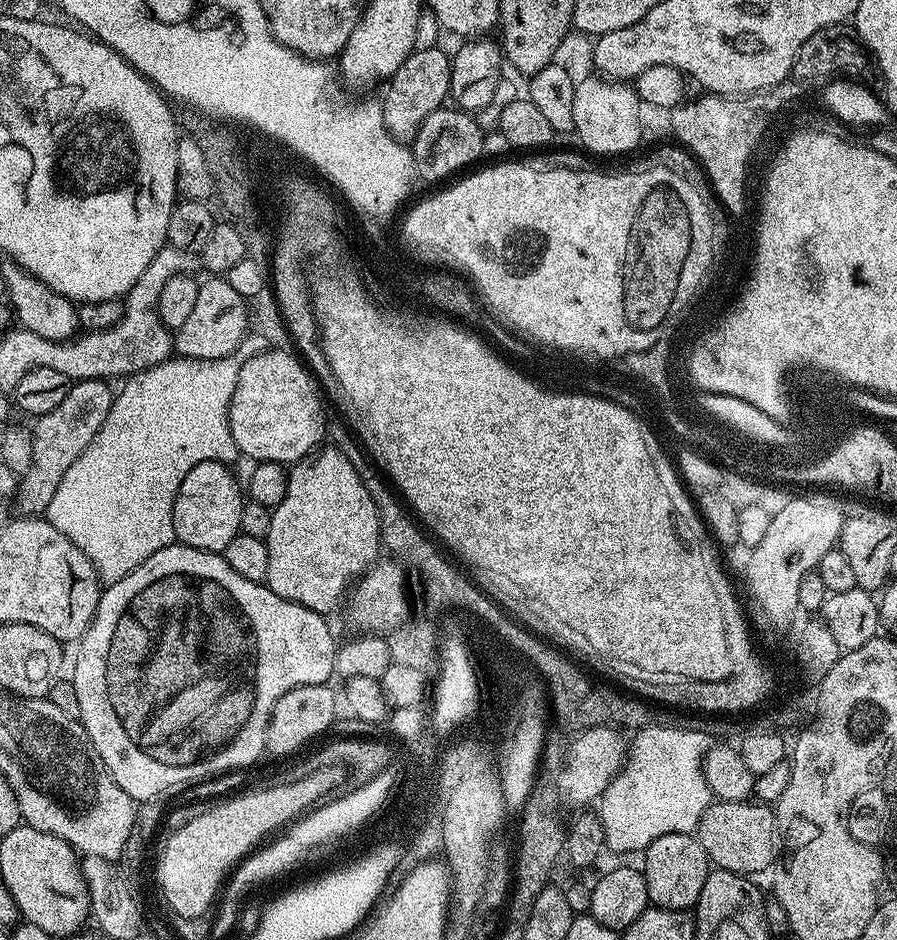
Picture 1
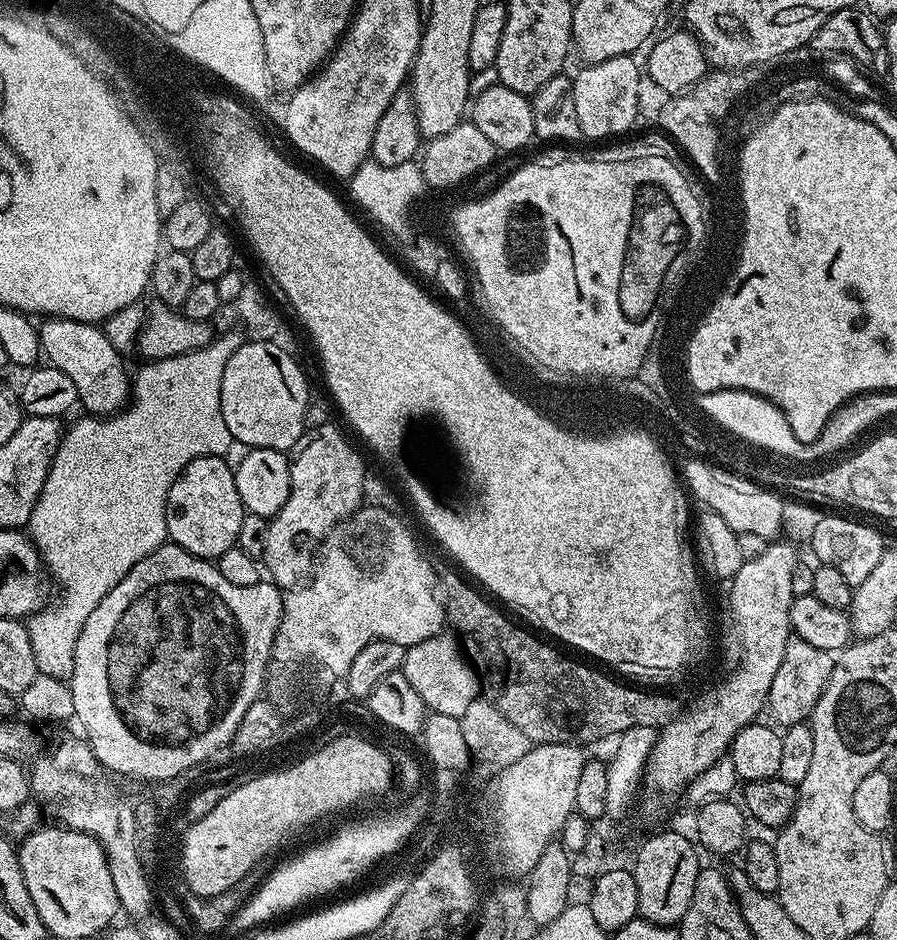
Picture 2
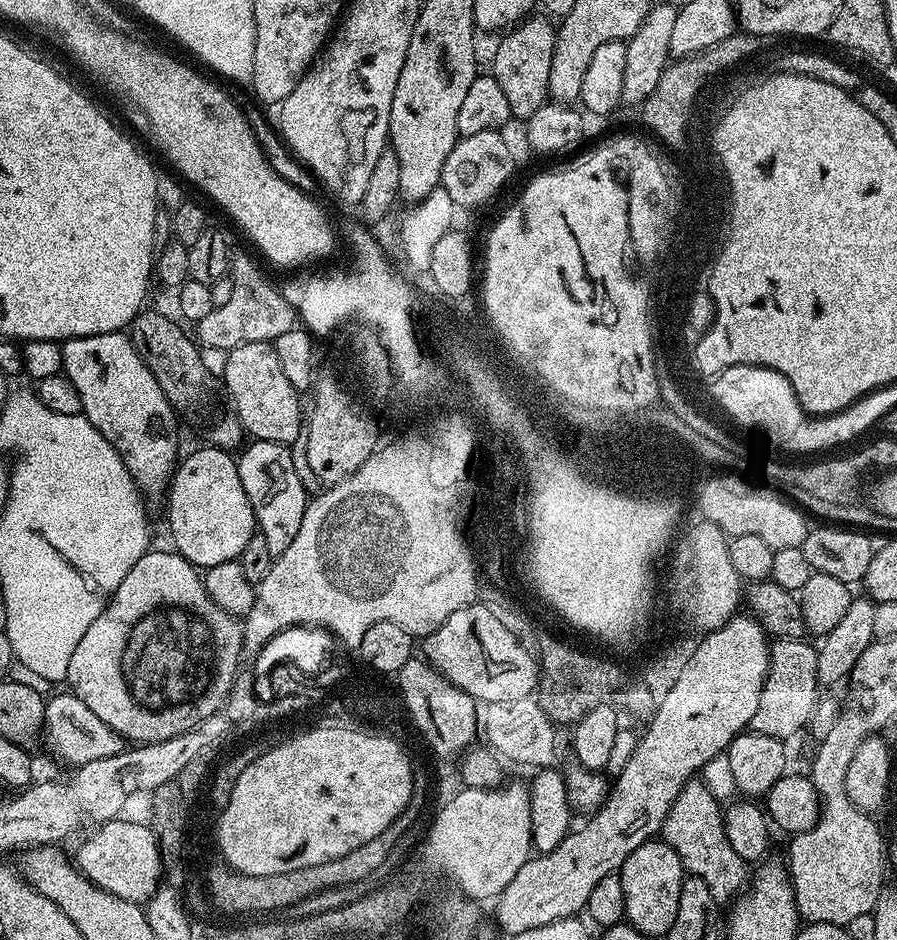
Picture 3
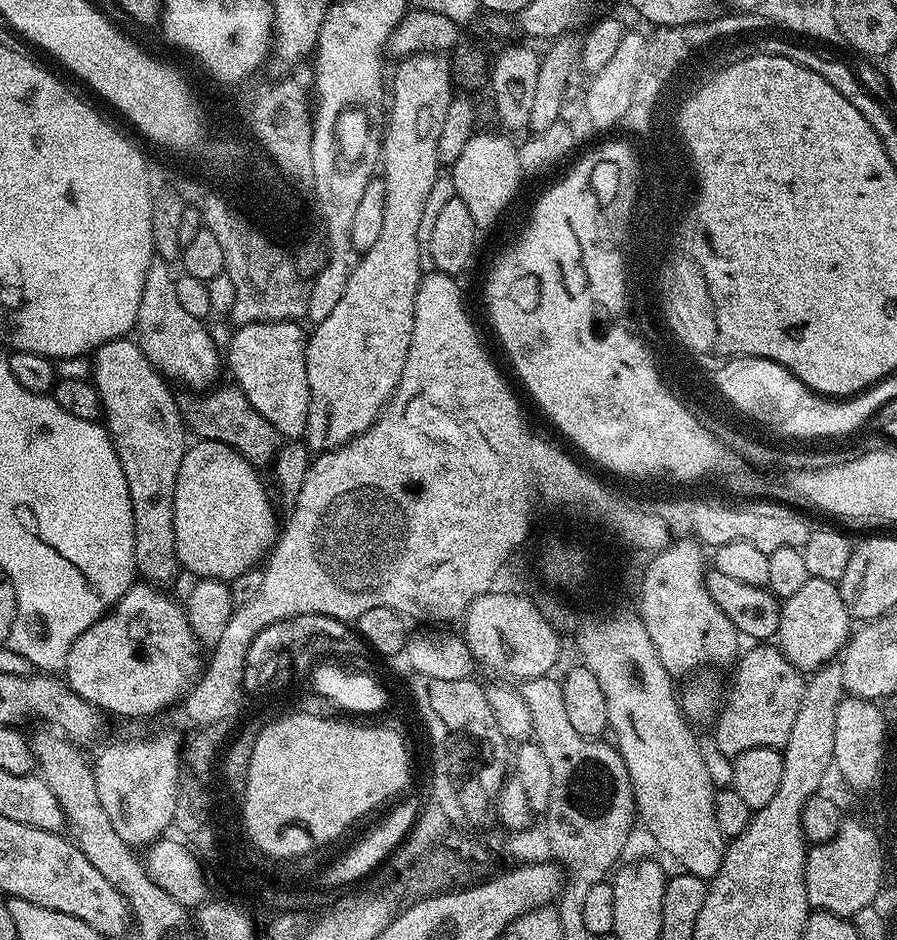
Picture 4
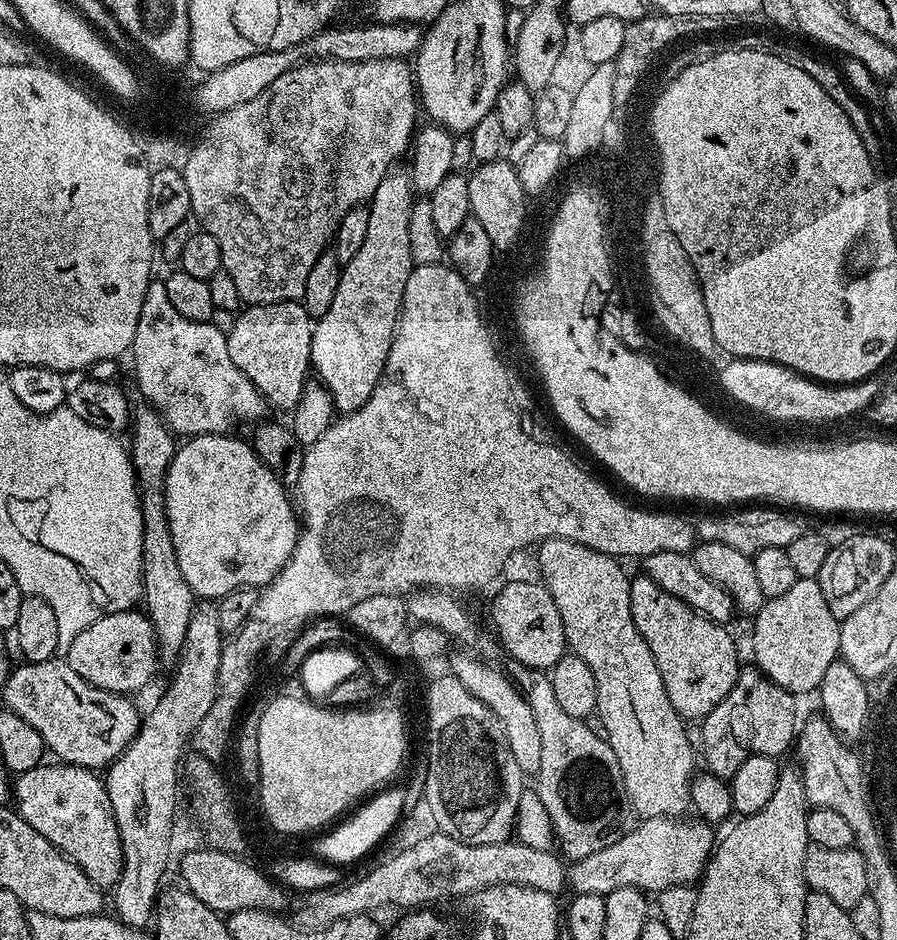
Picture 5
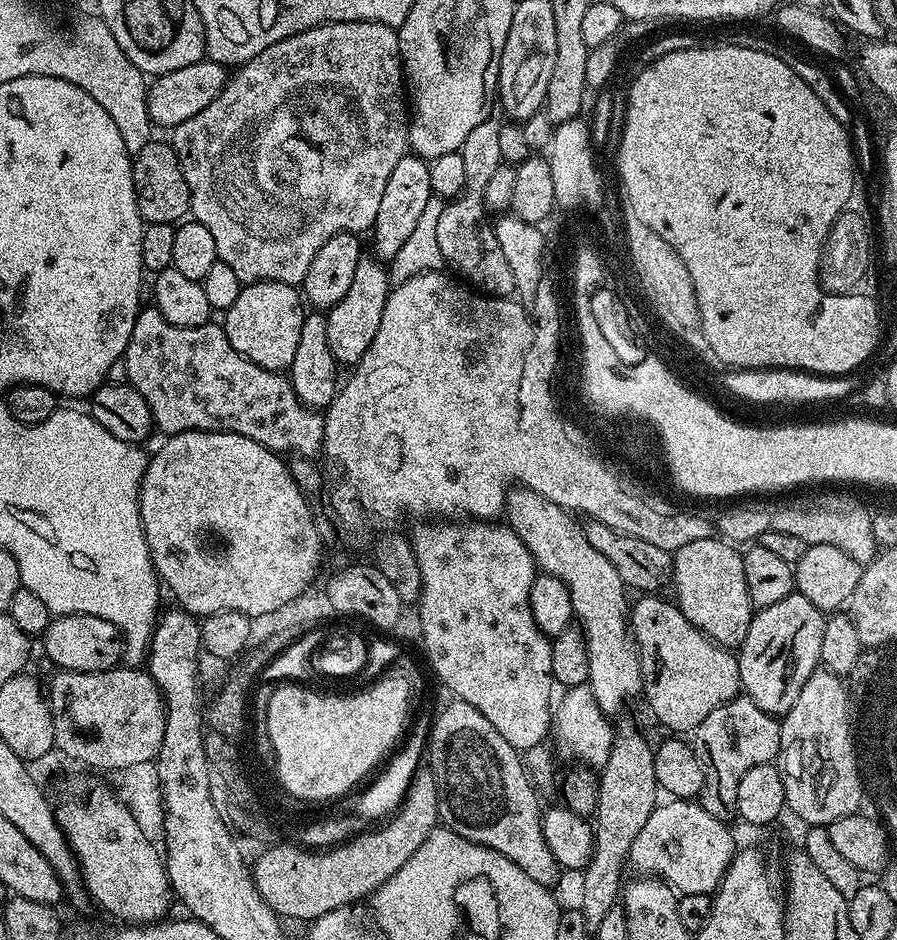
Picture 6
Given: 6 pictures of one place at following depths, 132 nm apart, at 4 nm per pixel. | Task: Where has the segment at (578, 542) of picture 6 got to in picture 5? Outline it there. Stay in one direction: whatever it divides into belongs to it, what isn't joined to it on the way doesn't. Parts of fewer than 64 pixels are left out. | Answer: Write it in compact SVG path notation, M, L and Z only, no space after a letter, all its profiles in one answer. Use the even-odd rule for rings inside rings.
M557 536L541 540L538 551L539 579L550 590L554 606L558 606L558 614L562 614L567 647L580 656L590 670L594 670L598 690L595 715L600 716L604 723L606 739L618 758L627 799L632 799L632 808L640 818L683 817L692 802L692 767L696 760L698 764L698 756L692 753L694 740L688 737L684 729L685 721L676 713L674 706L670 706L670 698L666 698L666 686L662 686L662 674L658 674L654 654L650 654L650 646L646 646L642 634L638 634L634 626L634 618L630 614L630 576L620 569L621 561L617 557Z

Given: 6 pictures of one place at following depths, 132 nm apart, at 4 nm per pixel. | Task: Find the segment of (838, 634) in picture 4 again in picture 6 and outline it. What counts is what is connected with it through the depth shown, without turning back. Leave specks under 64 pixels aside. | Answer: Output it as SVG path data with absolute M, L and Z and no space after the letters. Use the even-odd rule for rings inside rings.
M797 590L774 606L759 609L738 649L743 695L772 716L783 718L806 686L806 678L820 664L825 619L825 613Z

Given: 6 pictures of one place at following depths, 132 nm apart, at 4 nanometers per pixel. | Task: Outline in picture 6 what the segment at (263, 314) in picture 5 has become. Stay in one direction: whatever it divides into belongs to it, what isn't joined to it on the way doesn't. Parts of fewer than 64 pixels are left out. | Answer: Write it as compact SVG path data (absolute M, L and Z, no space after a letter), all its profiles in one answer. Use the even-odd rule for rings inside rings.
M259 280L256 284L246 284L241 287L234 306L230 306L223 313L222 327L230 346L234 346L238 354L242 354L247 360L266 370L283 373L294 362L294 350L298 347L298 334L302 334L302 322L305 315L306 308L302 303L302 296L297 285L273 280Z

